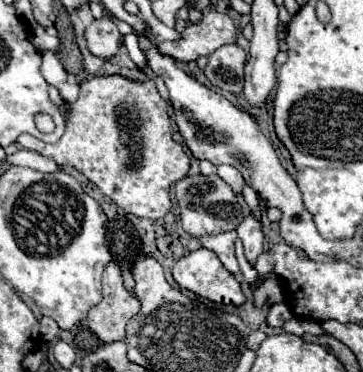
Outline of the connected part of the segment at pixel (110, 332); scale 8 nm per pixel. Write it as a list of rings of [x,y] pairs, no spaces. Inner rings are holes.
[[[111,261],[103,271],[103,299],[87,317],[89,329],[105,343],[125,339],[125,325],[139,309],[141,301],[133,291],[125,289],[119,265]]]

